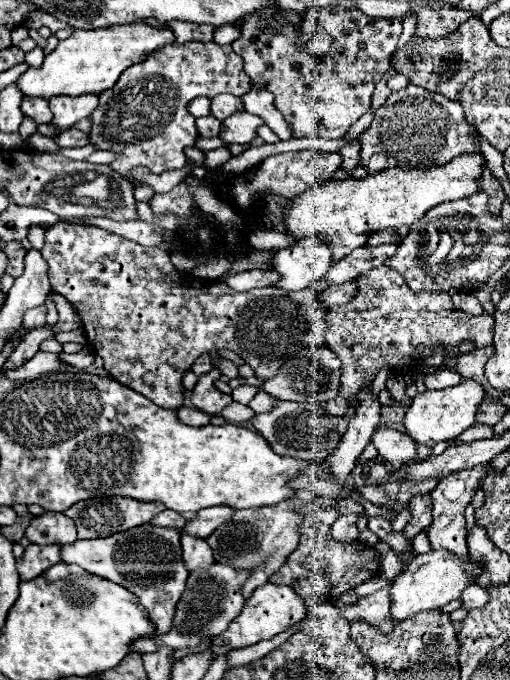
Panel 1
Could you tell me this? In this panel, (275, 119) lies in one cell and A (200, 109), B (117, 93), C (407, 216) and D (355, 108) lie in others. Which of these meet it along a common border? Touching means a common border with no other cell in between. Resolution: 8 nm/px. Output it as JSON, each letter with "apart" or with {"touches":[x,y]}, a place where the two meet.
{"A":"apart","B":{"touches":[248,91]},"C":"apart","D":{"touches":[276,106]}}

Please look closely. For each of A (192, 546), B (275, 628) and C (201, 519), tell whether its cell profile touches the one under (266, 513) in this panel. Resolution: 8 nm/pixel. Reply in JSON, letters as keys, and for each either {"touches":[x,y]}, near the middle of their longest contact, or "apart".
{"A":{"touches":[211,548]},"B":{"touches":[257,587]},"C":{"touches":[221,524]}}

